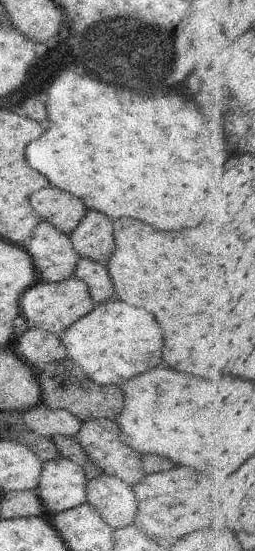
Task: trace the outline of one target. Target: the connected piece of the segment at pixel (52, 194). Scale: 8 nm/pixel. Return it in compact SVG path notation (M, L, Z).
M51 184L34 192L30 205L42 220L51 222L66 235L70 235L79 226L88 211L80 198Z

